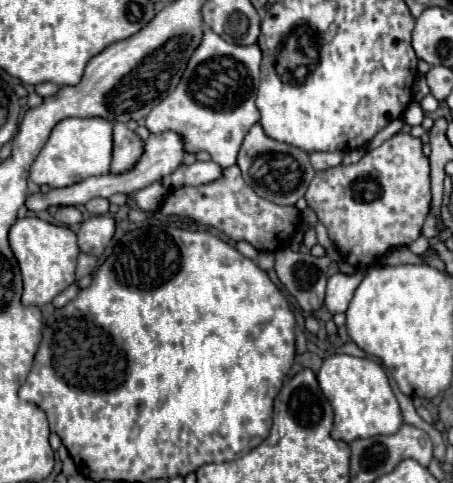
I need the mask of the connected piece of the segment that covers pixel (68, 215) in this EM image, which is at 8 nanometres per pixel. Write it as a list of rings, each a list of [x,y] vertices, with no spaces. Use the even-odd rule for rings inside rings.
[[[60,207],[58,213],[54,215],[54,219],[62,225],[78,225],[82,223],[82,213],[76,209],[76,207]]]

